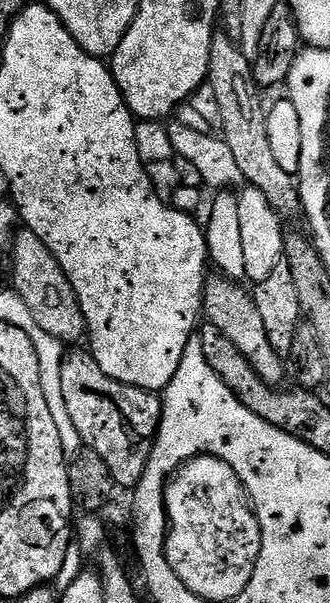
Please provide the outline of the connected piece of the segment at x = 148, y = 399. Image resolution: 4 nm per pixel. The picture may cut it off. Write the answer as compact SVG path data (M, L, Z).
M80 349L69 350L62 361L62 397L66 401L66 410L70 412L70 417L78 428L81 444L106 461L115 486L120 489L135 489L142 473L146 473L146 461L150 461L150 453L156 444L162 417L161 396L157 392L143 391L106 377L106 373L102 373L102 365L98 365L91 350L76 350Z

